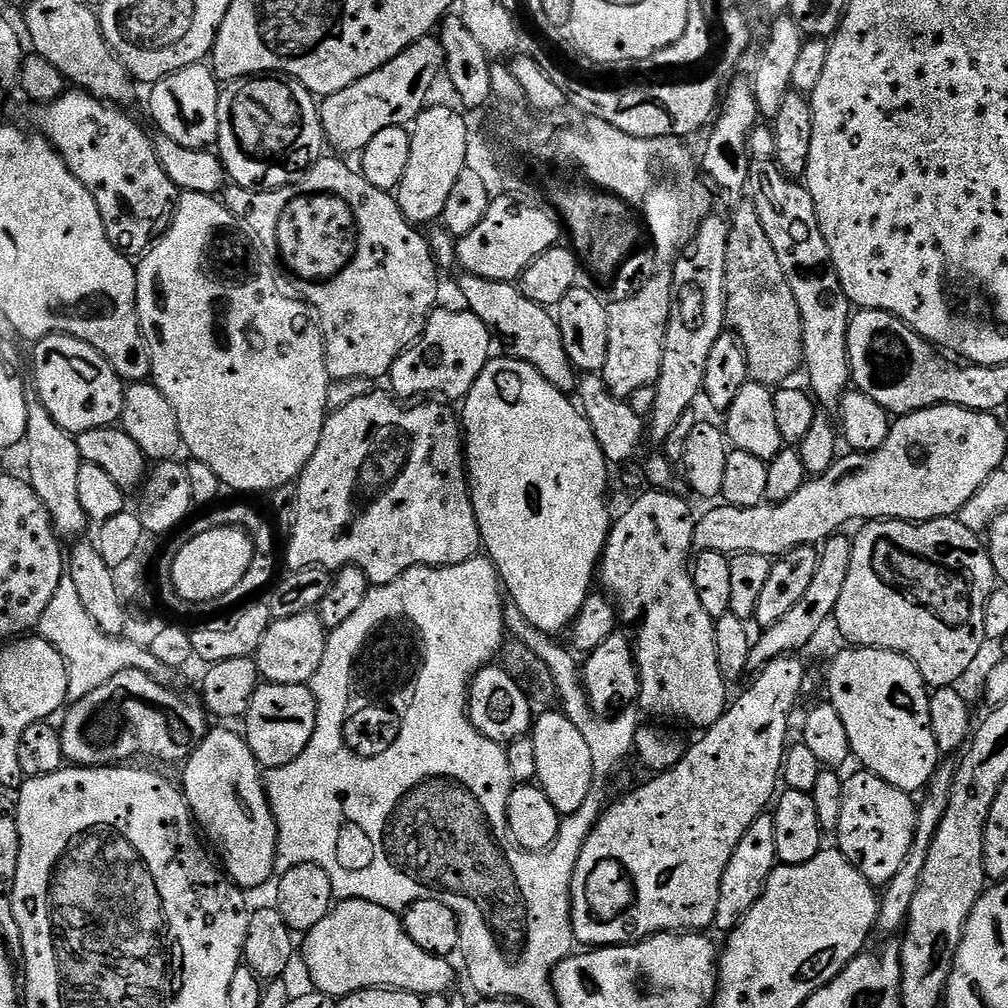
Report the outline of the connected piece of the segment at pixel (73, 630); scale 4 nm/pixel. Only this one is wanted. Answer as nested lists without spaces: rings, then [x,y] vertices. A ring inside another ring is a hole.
[[[70,578],[58,582],[58,590],[54,590],[54,598],[50,598],[50,606],[46,606],[46,614],[42,614],[38,625],[40,639],[50,642],[62,654],[64,665],[68,671],[68,700],[81,700],[90,690],[110,682],[114,674],[141,663],[140,656],[145,655],[145,648],[134,645],[128,639],[111,636],[86,614],[86,606],[82,606],[82,598]]]

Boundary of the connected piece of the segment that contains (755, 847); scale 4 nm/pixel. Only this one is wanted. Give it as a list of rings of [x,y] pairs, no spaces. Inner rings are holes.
[[[774,815],[759,816],[742,834],[742,842],[734,850],[730,858],[730,866],[726,866],[726,874],[722,874],[722,890],[718,894],[718,910],[715,927],[721,928],[724,934],[732,931],[742,922],[745,914],[752,909],[754,902],[764,893],[770,874],[777,868],[776,847],[774,846]]]

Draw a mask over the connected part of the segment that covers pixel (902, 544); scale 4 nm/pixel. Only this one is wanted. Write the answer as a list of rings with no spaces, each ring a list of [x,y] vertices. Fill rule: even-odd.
[[[958,518],[942,520],[926,520],[923,522],[909,522],[907,520],[873,520],[865,523],[864,528],[852,540],[850,554],[850,570],[846,573],[846,582],[842,585],[842,594],[838,598],[838,606],[834,613],[834,625],[842,635],[848,639],[849,645],[858,648],[881,648],[891,652],[901,652],[910,662],[918,666],[925,684],[929,689],[950,688],[959,685],[960,679],[972,668],[972,663],[980,656],[980,647],[986,644],[982,614],[990,594],[997,587],[996,571],[988,553],[985,541],[977,533],[966,530]]]

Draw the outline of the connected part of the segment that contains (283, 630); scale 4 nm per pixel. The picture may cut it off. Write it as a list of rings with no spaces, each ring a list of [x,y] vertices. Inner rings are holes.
[[[315,611],[294,614],[294,618],[273,620],[254,657],[261,677],[270,684],[308,684],[322,663],[328,632]]]

